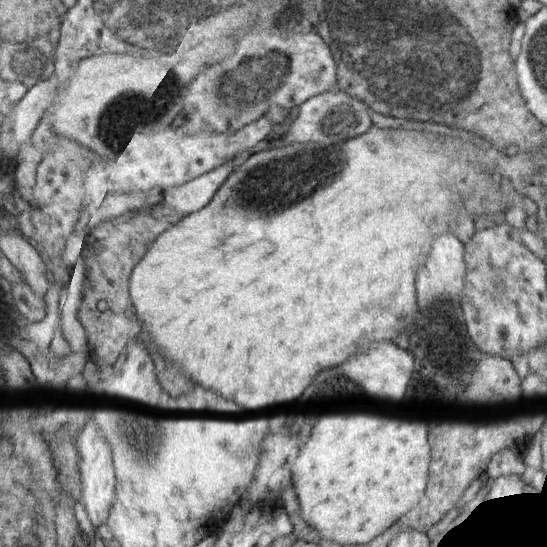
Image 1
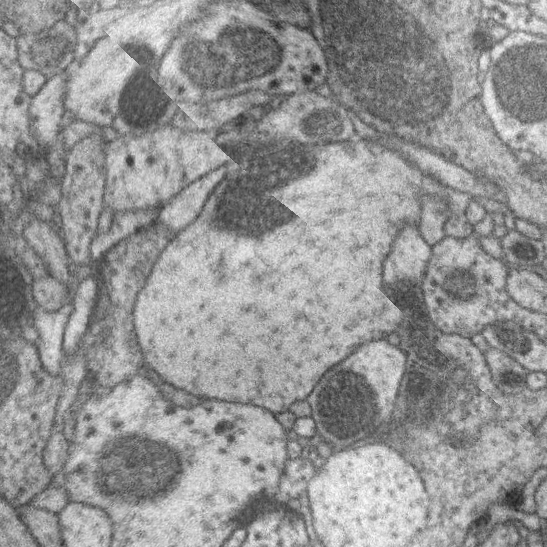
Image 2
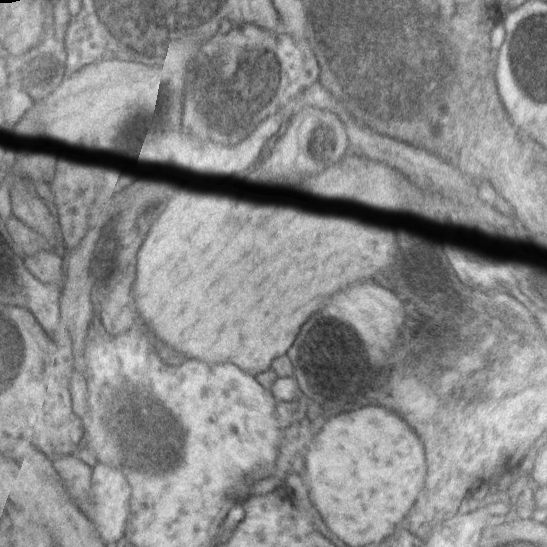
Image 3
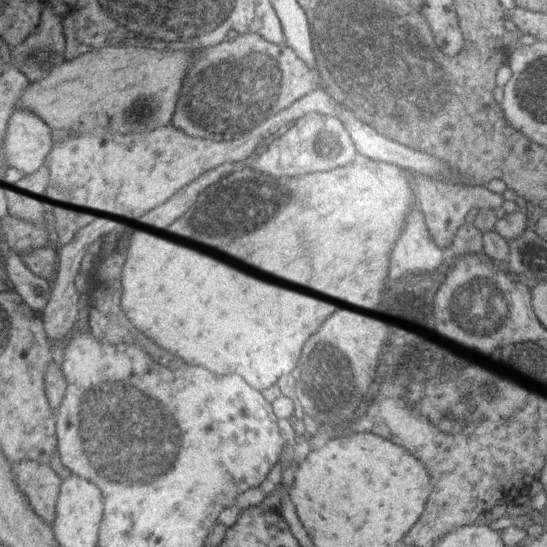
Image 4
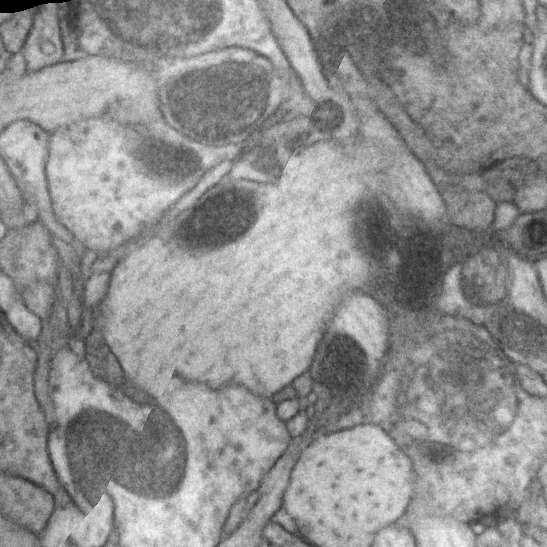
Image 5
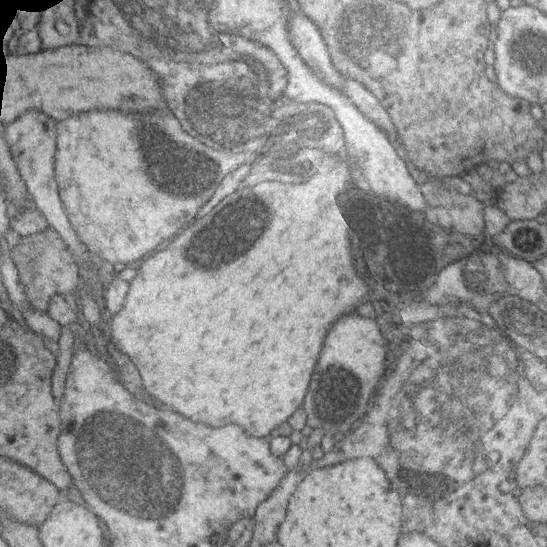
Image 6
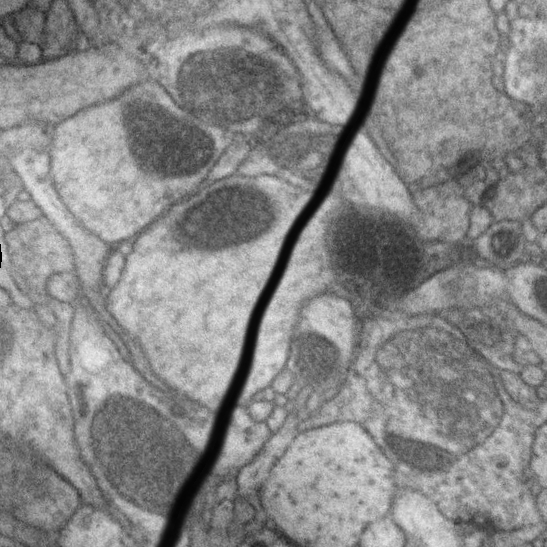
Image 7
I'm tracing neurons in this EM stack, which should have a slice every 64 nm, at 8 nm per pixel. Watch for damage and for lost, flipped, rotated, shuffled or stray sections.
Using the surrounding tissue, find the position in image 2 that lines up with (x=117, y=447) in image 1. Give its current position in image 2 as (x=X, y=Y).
(x=115, y=500)

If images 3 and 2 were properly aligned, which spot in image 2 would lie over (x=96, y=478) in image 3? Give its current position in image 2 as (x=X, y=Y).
(x=61, y=524)

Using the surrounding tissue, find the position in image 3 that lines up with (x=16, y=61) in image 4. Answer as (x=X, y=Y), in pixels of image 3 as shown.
(x=18, y=73)

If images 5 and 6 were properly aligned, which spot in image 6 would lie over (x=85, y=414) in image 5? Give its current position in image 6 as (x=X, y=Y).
(x=100, y=414)

